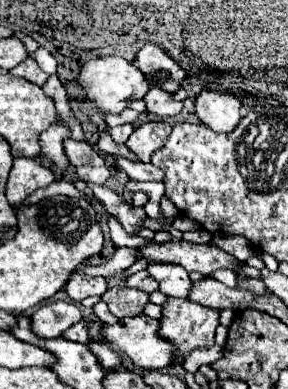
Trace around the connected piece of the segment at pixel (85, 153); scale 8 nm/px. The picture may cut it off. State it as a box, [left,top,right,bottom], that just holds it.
[64,138,104,166]

